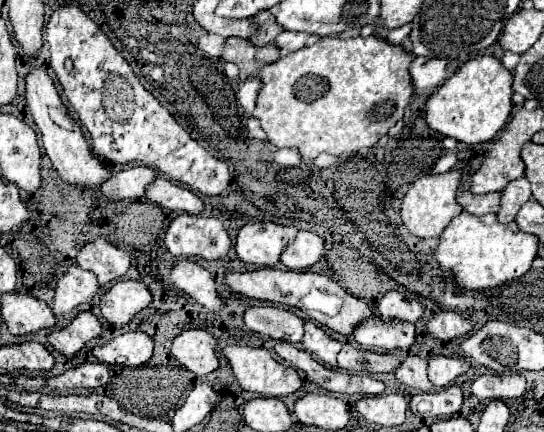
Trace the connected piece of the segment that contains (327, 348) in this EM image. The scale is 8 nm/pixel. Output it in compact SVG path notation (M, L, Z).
M304 321L304 339L302 347L310 353L314 353L318 359L322 359L326 365L336 367L336 355L342 347L340 341L332 339L322 327L318 327L314 321Z

